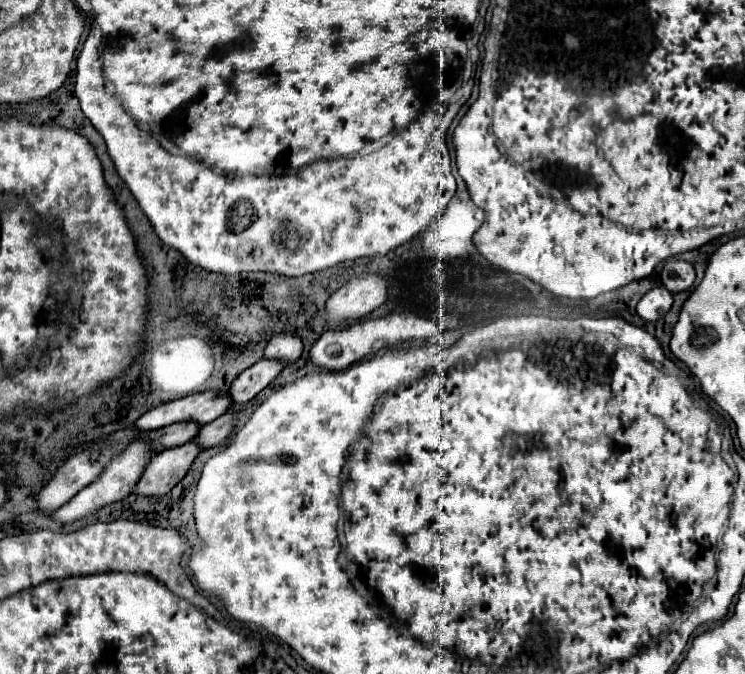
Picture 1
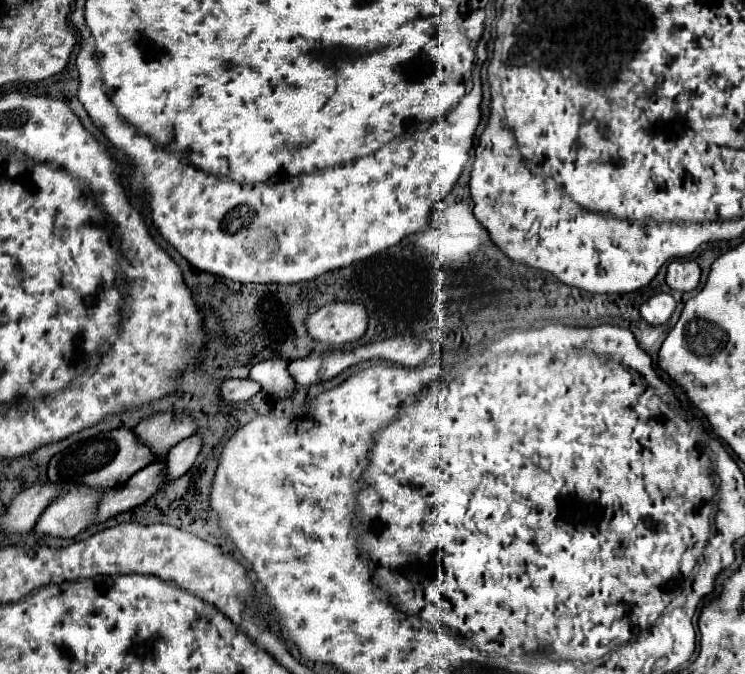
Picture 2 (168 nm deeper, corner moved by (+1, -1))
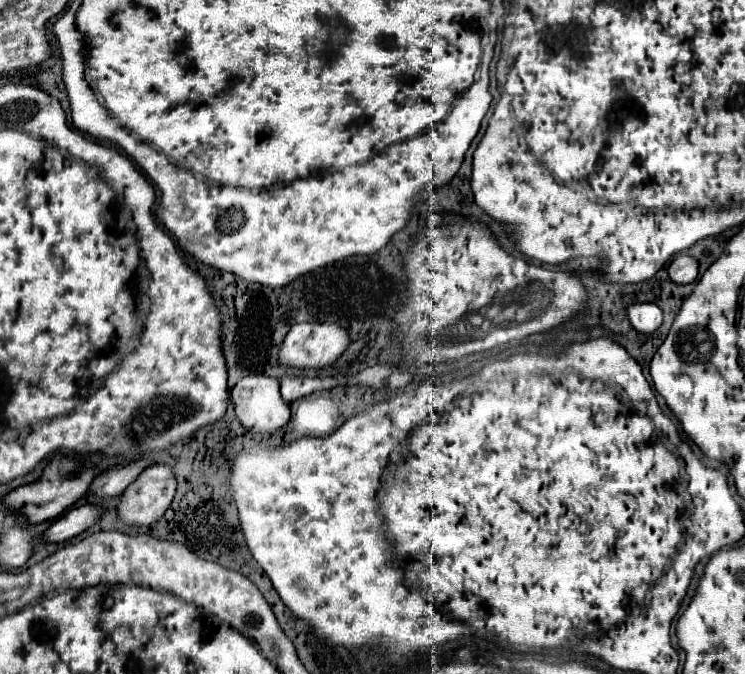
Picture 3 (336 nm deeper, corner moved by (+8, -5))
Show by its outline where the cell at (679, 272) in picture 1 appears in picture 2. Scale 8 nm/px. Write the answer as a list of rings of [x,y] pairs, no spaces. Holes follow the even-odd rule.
[[[673,261],[667,267],[667,285],[677,291],[693,291],[699,285],[701,269],[695,261]]]

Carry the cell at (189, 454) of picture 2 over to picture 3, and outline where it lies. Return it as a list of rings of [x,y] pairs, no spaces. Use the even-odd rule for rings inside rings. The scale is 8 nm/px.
[[[156,463],[140,473],[122,493],[118,515],[124,523],[134,527],[150,525],[170,507],[176,491],[176,475],[170,465]]]

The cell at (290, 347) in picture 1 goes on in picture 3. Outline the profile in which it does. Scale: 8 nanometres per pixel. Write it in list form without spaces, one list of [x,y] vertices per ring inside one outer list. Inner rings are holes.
[[[246,375],[232,389],[236,417],[250,431],[274,433],[290,419],[290,405],[280,395],[278,379]]]

